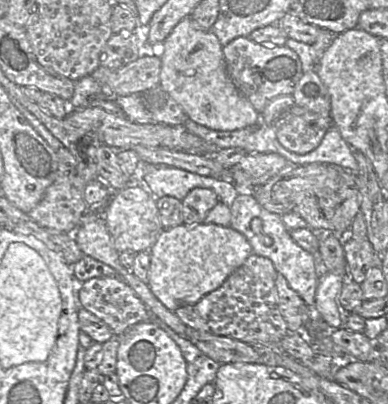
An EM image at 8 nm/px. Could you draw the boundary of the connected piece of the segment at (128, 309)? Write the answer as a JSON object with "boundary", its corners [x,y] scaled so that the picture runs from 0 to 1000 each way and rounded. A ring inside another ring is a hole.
{"boundary":[[[242,686],[214,698],[204,735],[211,760],[271,797],[299,832],[317,829],[358,797],[392,790],[384,765],[348,720],[299,686]]]}

